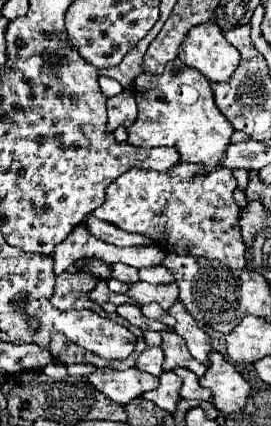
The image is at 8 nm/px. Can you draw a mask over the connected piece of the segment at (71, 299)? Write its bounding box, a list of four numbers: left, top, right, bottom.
[51,271,105,317]

